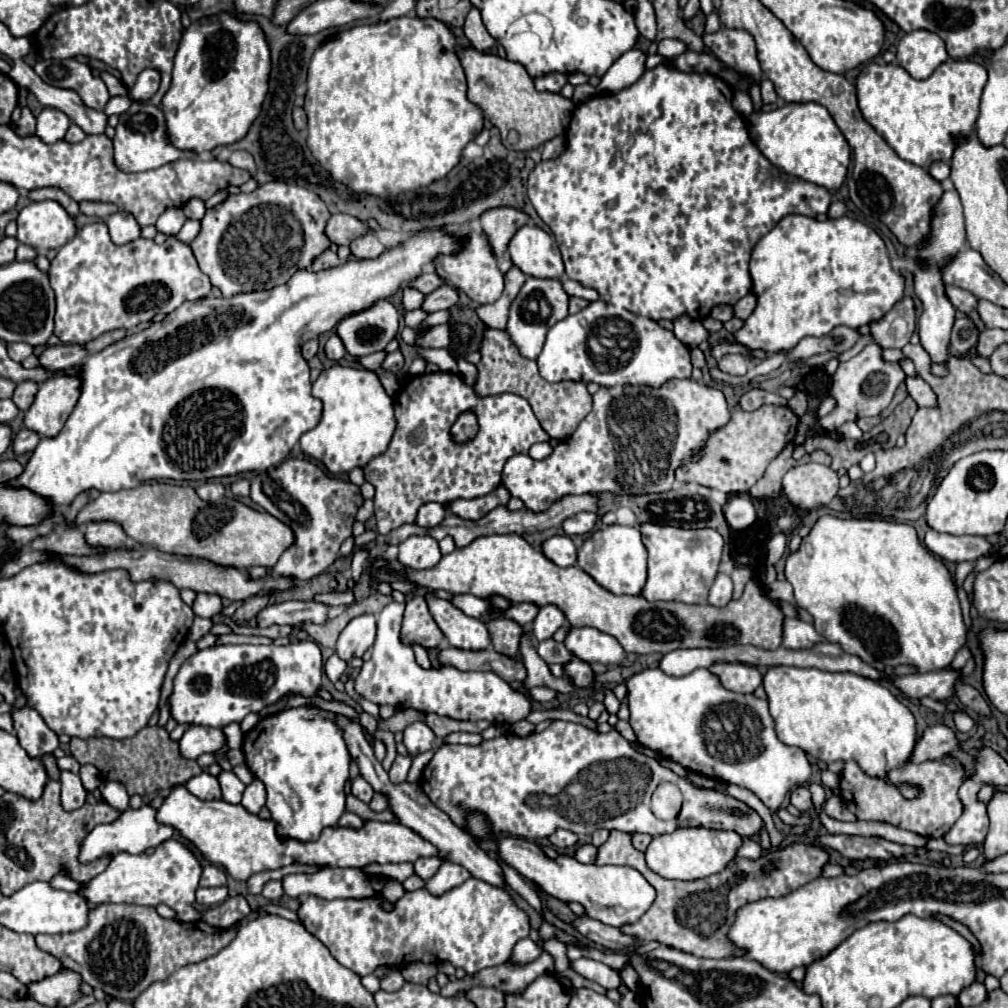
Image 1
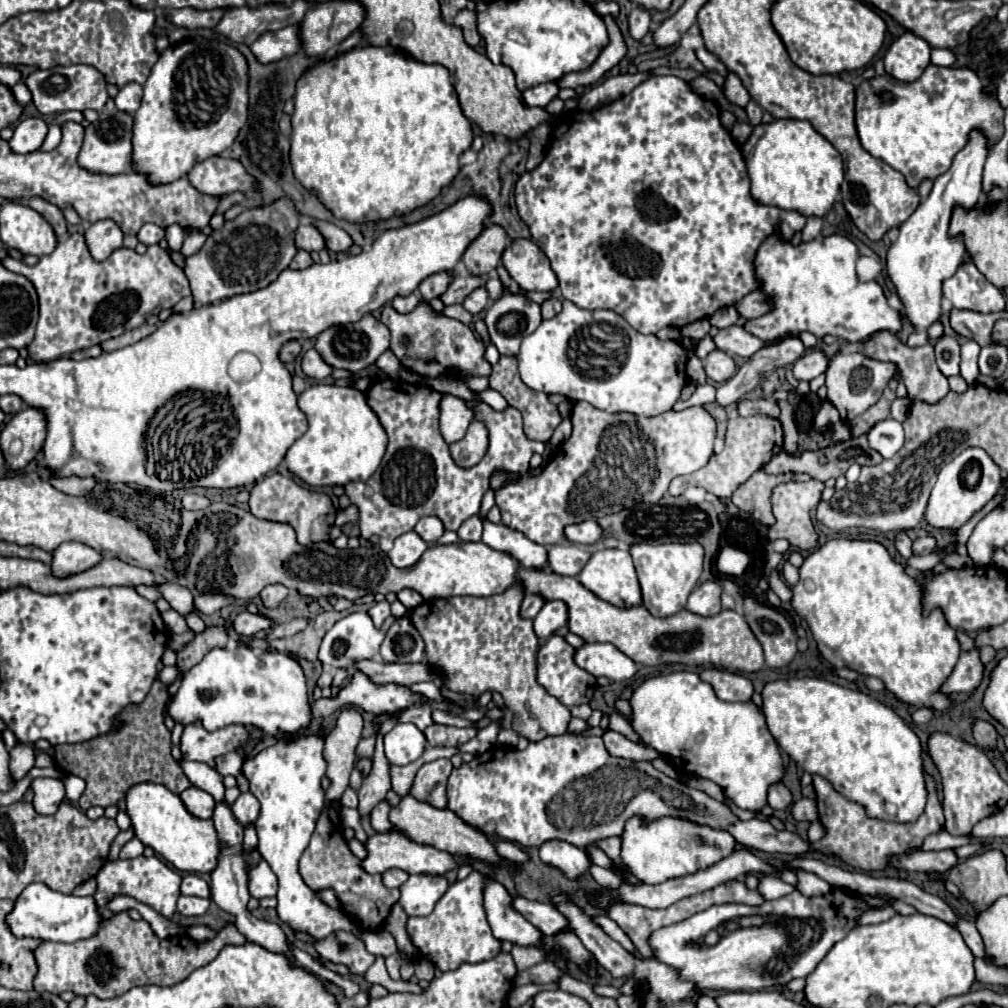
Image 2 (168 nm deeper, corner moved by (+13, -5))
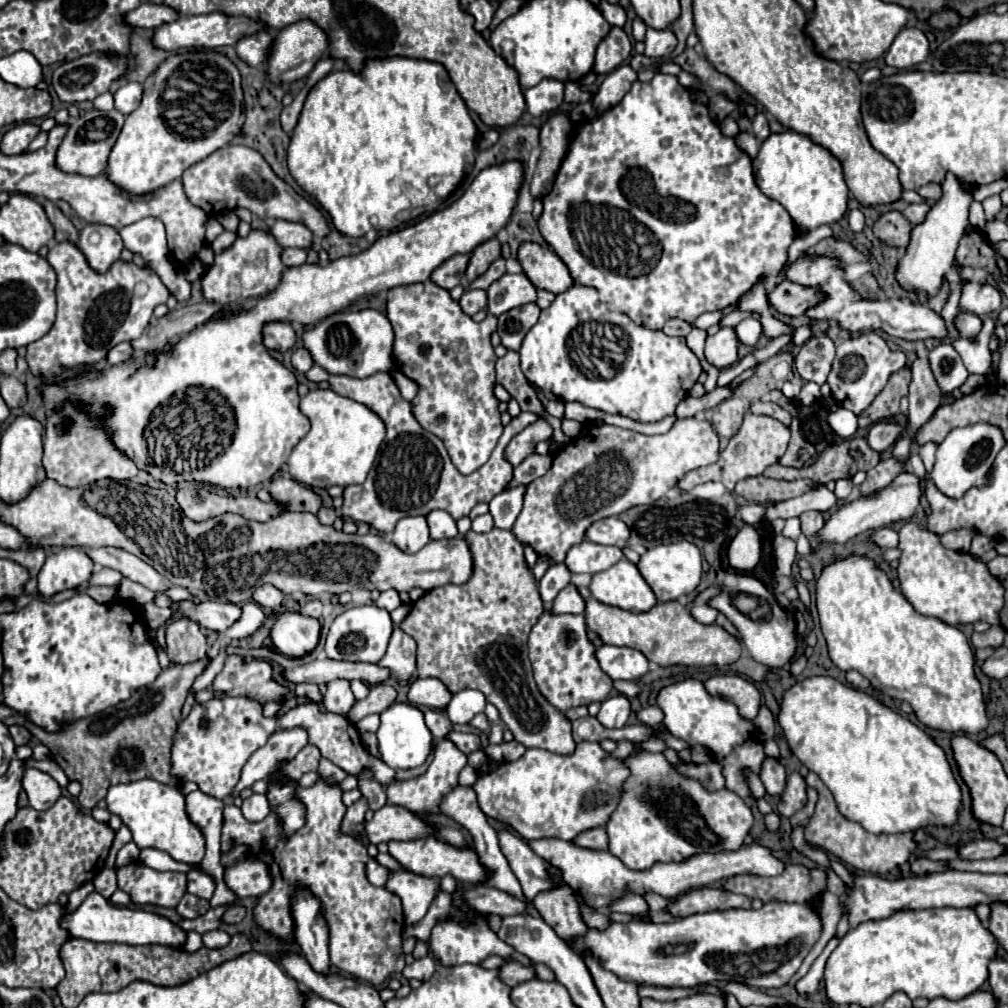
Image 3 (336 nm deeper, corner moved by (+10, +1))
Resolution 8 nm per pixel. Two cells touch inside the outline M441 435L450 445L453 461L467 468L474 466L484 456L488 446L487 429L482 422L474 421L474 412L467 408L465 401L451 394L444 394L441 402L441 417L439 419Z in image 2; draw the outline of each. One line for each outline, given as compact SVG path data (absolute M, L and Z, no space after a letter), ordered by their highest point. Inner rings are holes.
M449 393L444 394L439 424L441 435L449 445L465 438L472 421L474 412L467 408L465 401Z
M472 421L465 438L450 444L450 450L453 461L459 466L467 468L479 463L487 450L487 446L487 429L482 422Z

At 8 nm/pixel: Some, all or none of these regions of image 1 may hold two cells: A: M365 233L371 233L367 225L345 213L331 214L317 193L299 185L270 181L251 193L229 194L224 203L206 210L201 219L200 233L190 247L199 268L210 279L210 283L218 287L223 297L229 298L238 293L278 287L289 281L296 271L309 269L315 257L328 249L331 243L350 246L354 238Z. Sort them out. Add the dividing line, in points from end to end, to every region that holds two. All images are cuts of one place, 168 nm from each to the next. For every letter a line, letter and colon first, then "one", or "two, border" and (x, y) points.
A: two, border (331, 214), (322, 230), (331, 242)

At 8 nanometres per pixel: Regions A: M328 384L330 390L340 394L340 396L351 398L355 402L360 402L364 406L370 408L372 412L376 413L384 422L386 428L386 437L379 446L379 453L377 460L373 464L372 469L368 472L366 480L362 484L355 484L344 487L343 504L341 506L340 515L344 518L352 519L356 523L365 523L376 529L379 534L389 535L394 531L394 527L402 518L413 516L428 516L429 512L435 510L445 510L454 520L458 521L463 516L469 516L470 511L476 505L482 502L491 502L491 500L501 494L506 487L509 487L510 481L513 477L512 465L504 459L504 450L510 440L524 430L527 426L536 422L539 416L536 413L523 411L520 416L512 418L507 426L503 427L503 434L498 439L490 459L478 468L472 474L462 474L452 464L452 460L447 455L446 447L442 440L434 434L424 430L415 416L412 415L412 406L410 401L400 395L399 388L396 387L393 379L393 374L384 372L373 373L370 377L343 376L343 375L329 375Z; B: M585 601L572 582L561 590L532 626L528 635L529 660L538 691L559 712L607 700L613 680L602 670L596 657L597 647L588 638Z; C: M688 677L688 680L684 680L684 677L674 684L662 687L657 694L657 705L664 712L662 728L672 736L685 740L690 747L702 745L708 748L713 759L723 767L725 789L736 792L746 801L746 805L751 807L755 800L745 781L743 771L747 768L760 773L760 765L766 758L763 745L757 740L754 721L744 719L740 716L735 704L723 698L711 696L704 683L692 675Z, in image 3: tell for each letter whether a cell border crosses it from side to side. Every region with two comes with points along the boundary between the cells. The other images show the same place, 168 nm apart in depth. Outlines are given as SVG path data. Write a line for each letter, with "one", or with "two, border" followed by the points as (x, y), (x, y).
A: one
B: two, border (550, 606), (555, 613), (584, 613)
C: one

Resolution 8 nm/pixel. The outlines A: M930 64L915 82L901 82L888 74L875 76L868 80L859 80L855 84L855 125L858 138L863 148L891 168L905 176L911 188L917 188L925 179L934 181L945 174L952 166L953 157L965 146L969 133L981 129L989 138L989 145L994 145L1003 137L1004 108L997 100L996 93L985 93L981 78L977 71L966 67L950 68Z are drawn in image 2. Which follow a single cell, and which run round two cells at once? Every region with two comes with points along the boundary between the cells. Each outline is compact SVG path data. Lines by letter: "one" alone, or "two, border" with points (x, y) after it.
A: one

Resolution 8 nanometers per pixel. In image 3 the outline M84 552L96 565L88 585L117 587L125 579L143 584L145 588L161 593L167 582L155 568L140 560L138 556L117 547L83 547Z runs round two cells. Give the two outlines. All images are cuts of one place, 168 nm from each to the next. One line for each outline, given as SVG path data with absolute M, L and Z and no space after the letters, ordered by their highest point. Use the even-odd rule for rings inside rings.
M83 547L84 552L88 554L88 556L92 559L92 562L96 565L96 567L101 568L111 568L112 570L116 570L125 577L125 579L133 580L138 584L143 584L145 588L153 590L155 593L161 593L167 587L167 582L163 577L161 577L160 573L156 572L155 568L140 560L138 556L134 556L134 554L130 554L130 552L124 551L122 548L117 547Z
M96 568L93 570L88 585L90 586L108 586L117 587L125 577L116 570L111 568Z

